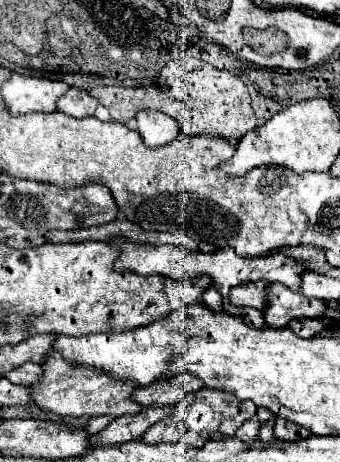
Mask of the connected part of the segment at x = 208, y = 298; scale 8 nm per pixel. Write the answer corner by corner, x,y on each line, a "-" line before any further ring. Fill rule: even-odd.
207,289
205,295
203,295
203,299
205,299
205,305
207,307
213,307
215,313
223,311
223,307
221,307
221,295
215,289

